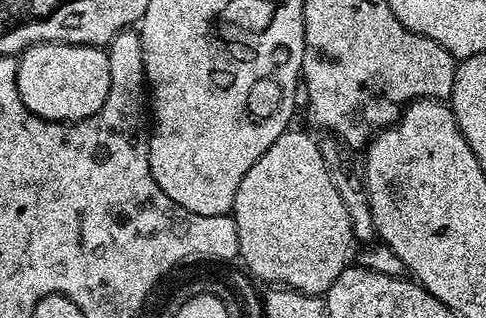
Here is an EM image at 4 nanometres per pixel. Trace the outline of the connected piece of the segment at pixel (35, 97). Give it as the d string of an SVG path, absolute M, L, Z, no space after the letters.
M64 41L64 43L36 42L20 54L16 64L16 81L18 93L31 113L47 121L64 123L83 121L97 113L108 97L111 86L108 52L100 46L72 45L69 41Z

